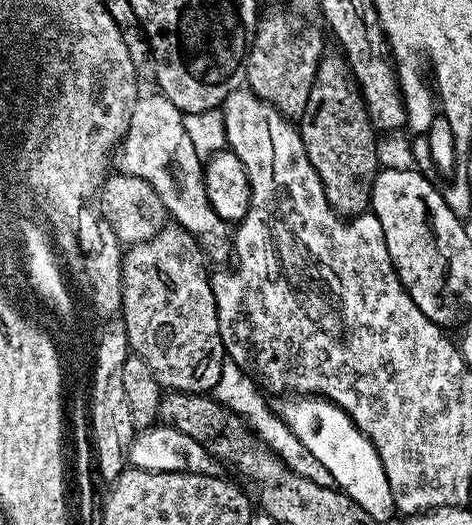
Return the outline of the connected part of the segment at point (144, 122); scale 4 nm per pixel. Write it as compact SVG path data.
M153 94L140 98L118 149L119 171L150 182L154 194L162 198L162 206L166 206L169 217L196 237L196 243L209 261L224 260L227 256L229 259L234 252L230 224L210 206L204 185L204 164L186 134L183 120L183 115L165 96Z

